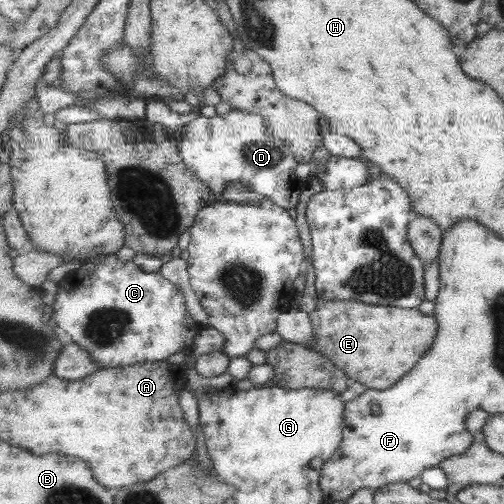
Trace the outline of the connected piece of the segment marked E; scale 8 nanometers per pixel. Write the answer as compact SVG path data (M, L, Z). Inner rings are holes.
M318 297L317 307L310 318L317 338L311 349L344 369L350 378L368 389L379 391L392 388L402 376L411 372L433 348L439 334L439 322L435 316L426 316L419 308L373 306L357 300Z

